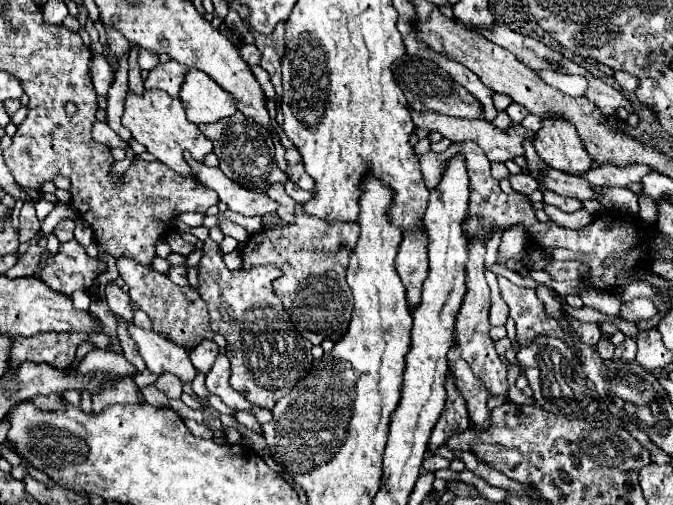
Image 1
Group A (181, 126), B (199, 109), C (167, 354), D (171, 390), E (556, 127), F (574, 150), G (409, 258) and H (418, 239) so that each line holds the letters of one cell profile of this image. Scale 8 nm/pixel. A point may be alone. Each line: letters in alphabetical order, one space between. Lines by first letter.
A
B
C
D
E F
G H

